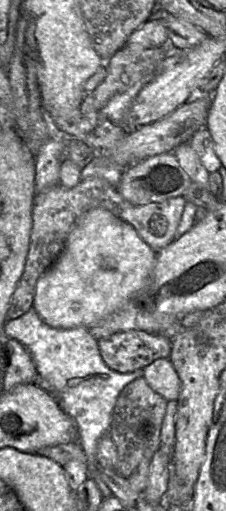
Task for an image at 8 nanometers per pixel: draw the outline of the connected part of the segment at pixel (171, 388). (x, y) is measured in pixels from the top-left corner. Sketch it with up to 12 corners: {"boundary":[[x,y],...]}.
{"boundary":[[169,358],[144,368],[149,386],[167,402],[181,382]]}

